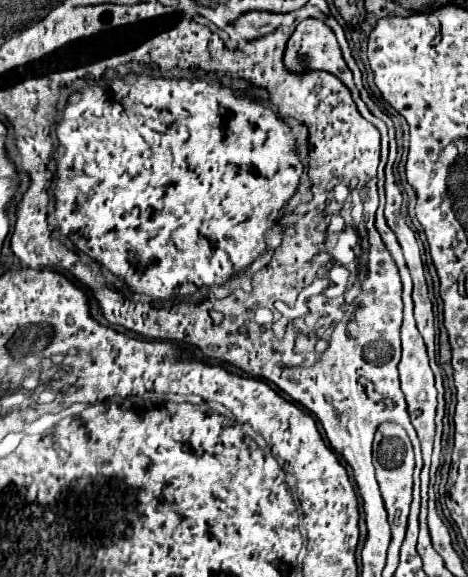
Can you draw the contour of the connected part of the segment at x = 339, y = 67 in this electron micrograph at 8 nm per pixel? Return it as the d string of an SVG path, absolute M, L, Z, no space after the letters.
M308 18L308 20L302 20L294 34L290 36L288 44L286 44L286 50L284 50L284 66L288 68L288 72L308 72L308 70L324 70L324 72L330 72L334 74L336 78L340 78L344 82L344 86L352 92L352 98L360 110L360 114L368 120L370 116L370 110L366 108L366 104L362 102L356 86L354 86L354 80L352 80L352 72L348 70L344 58L342 58L342 52L340 52L340 46L336 42L336 36L334 32L322 22L322 20L316 20L316 18Z

